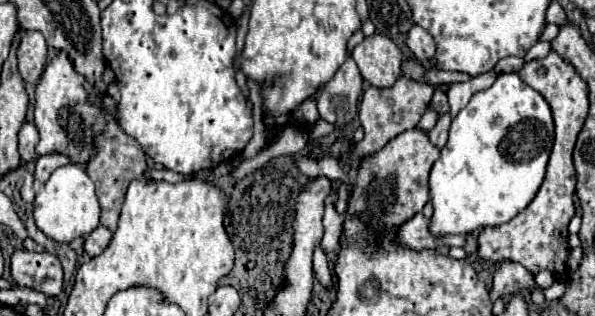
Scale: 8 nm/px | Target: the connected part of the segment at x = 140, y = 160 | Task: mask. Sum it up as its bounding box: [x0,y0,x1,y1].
[86,117,146,231]

